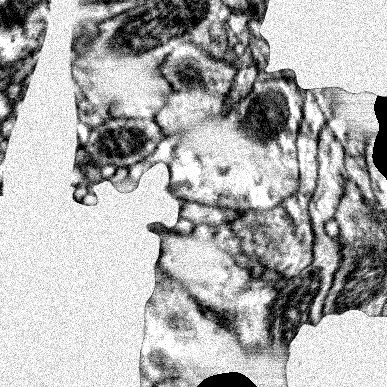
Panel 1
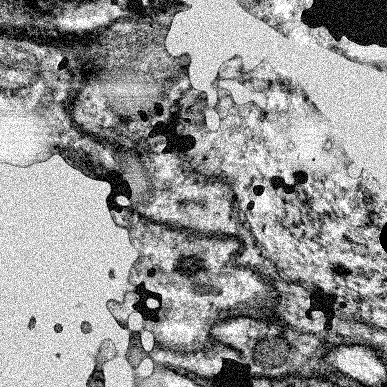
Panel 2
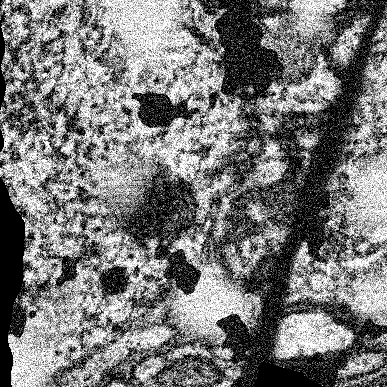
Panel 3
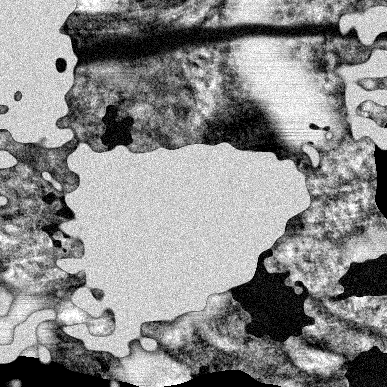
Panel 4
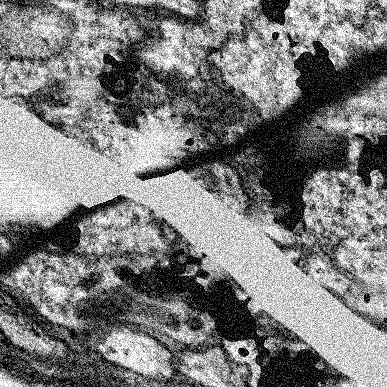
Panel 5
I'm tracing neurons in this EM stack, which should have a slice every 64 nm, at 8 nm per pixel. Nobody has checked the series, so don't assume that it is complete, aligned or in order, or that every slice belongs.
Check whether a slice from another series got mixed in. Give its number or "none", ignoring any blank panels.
1

